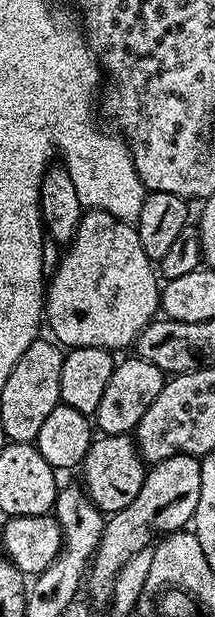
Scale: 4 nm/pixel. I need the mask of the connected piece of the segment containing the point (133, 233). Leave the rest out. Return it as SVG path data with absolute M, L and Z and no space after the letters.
M100 208L84 211L77 234L66 245L64 252L67 253L60 258L55 277L52 280L50 277L45 288L45 324L51 327L50 335L68 349L130 349L141 330L145 330L145 326L156 319L160 311L161 284L157 279L157 268L145 254L145 246L141 246L138 227L134 223L118 220Z

